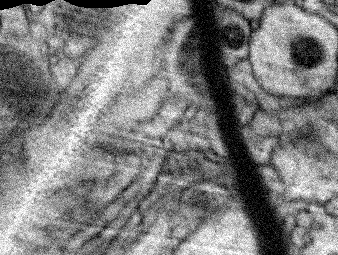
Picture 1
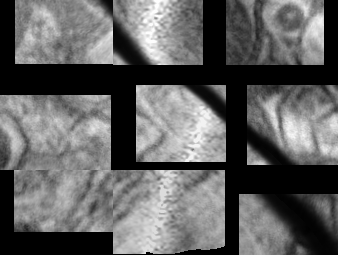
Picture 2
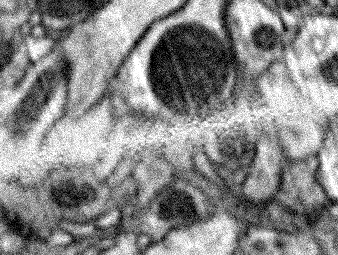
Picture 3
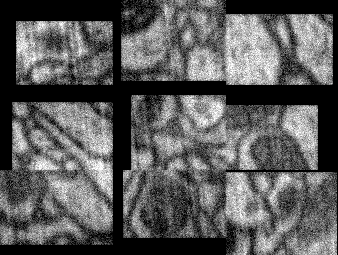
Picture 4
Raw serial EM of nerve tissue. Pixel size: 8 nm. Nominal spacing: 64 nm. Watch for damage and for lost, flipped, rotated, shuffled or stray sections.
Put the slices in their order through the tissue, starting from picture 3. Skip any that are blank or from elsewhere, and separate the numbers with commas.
3, 1, 2, 4

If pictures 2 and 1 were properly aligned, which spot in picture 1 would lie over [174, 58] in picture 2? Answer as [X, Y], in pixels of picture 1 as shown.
[198, 84]

